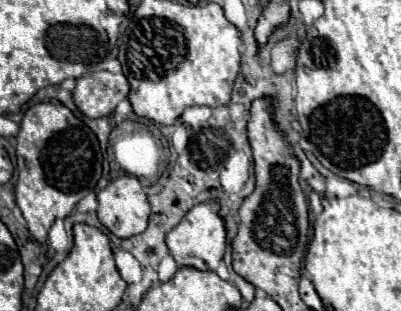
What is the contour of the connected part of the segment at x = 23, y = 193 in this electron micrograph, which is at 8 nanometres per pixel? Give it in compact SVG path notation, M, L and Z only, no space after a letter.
M38 102L24 112L20 122L20 134L16 136L16 158L18 158L18 182L16 182L16 204L20 206L30 234L44 242L48 230L58 218L66 218L74 206L96 188L96 182L102 176L102 150L96 134L76 118L60 102Z

